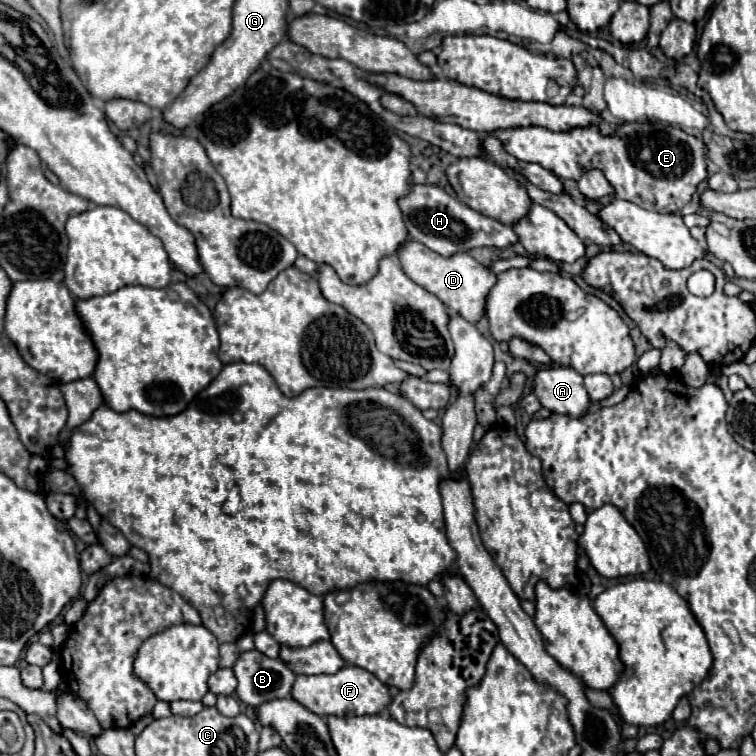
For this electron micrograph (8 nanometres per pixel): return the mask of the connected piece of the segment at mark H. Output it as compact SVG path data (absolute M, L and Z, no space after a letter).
M416 184L410 194L400 200L400 208L404 212L404 222L412 240L428 246L432 252L450 258L458 252L468 252L472 248L506 248L518 242L512 226L496 222L470 206L462 204L458 198L450 196L438 186L432 184Z

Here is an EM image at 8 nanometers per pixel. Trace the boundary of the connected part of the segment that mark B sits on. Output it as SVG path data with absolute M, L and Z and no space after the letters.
M258 650L242 652L232 670L238 678L238 698L252 708L266 700L288 698L296 680L282 660L268 658Z

